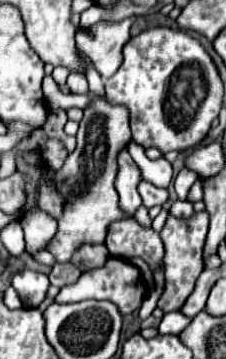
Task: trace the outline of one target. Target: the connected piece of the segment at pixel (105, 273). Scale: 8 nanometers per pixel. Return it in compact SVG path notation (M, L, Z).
M110 257L106 267L94 269L94 273L80 275L78 281L72 285L64 285L58 291L56 301L58 303L74 303L74 301L84 301L84 299L108 299L108 301L114 301L118 305L118 309L124 317L128 317L142 305L142 299L146 297L146 293L148 293L146 283L144 283L140 271L132 263L128 263L126 259Z

